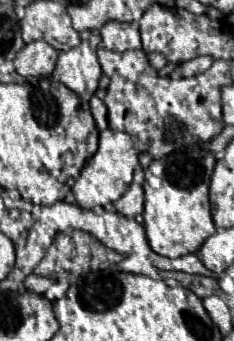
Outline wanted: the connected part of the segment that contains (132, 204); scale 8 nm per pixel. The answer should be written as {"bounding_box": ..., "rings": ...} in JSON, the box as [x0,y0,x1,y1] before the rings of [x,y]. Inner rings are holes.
{"bounding_box":[114,179,144,219],"rings":[[[140,179],[130,183],[128,191],[114,203],[114,207],[118,213],[122,213],[124,217],[130,217],[130,219],[134,219],[138,213],[144,211],[144,191],[142,191]]]}

